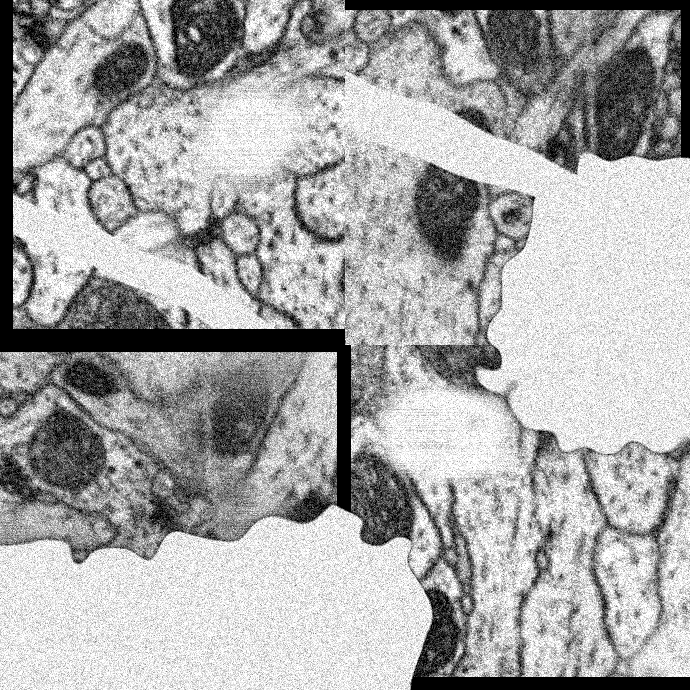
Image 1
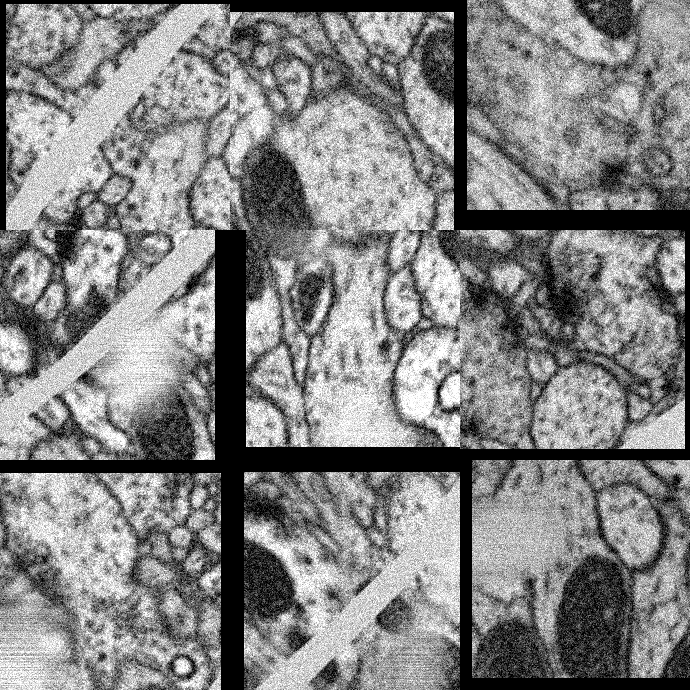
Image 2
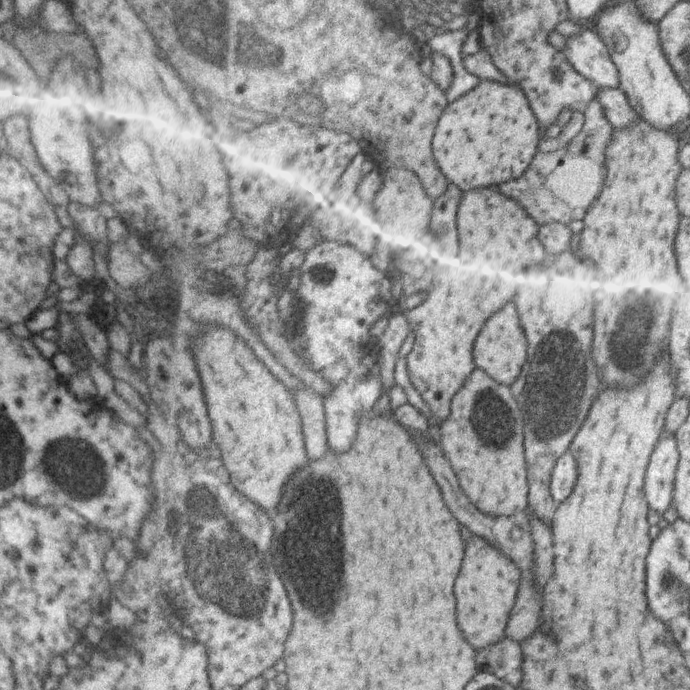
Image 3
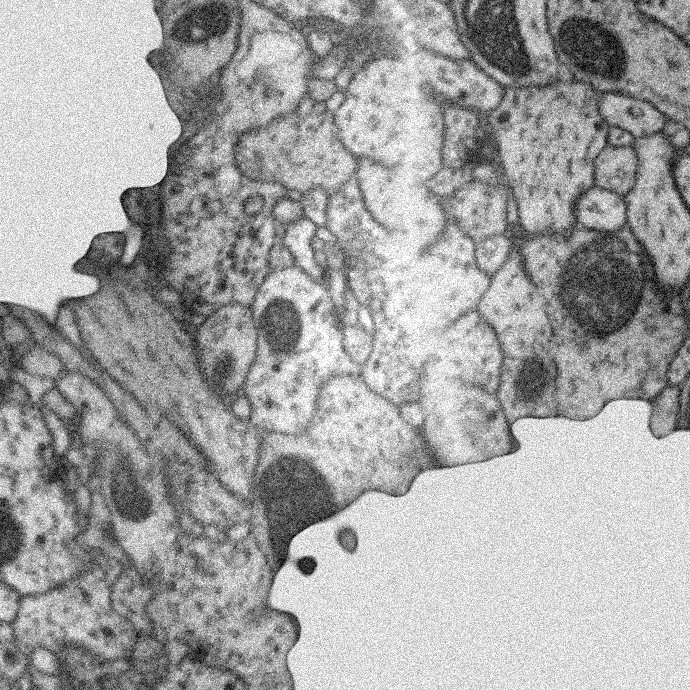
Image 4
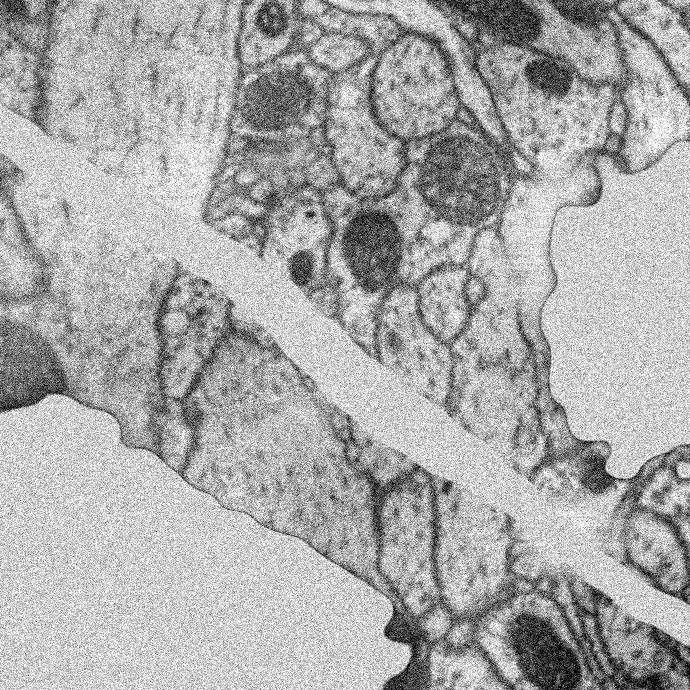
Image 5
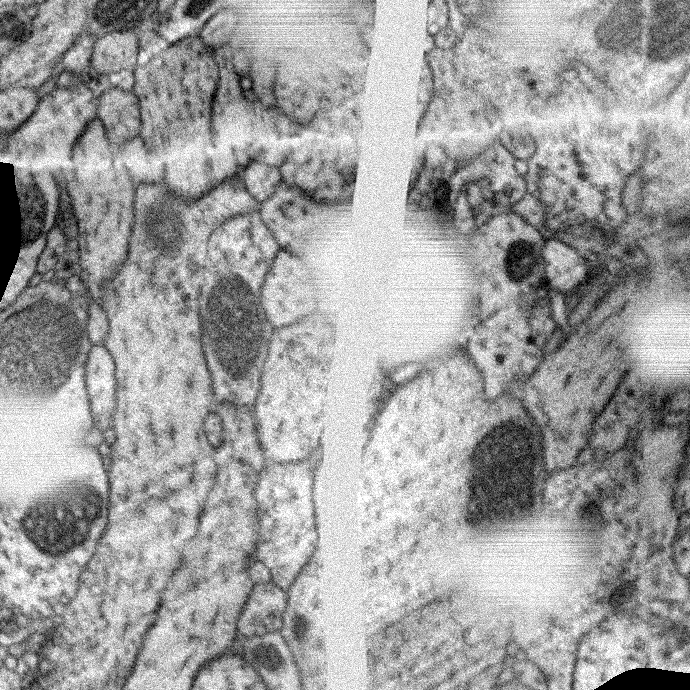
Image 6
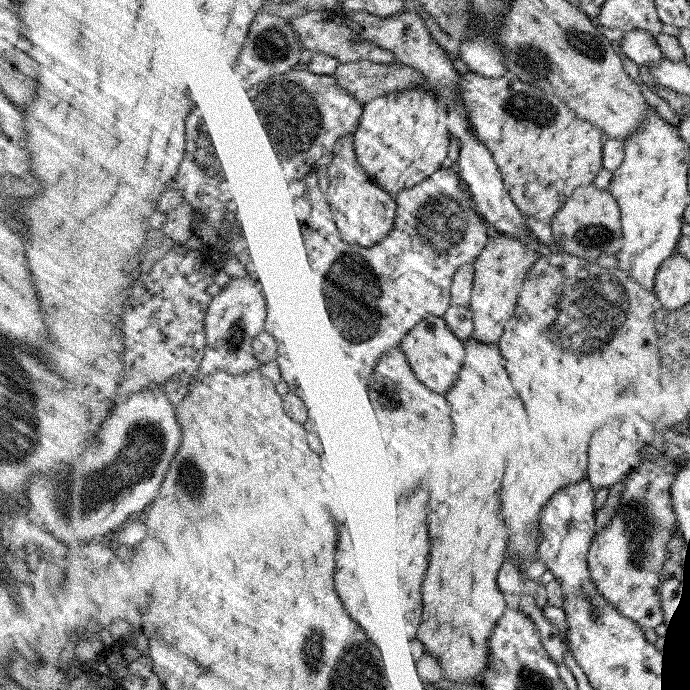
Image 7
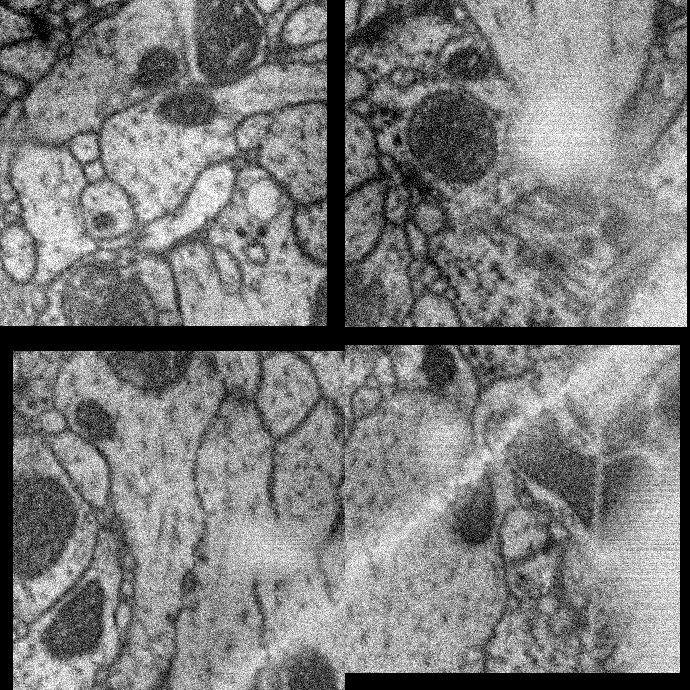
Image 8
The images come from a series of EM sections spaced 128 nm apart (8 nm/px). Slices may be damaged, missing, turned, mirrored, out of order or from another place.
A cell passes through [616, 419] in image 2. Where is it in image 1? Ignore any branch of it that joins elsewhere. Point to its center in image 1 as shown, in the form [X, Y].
[315, 123]

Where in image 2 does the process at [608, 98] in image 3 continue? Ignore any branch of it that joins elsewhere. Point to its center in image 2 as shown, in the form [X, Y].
[53, 413]

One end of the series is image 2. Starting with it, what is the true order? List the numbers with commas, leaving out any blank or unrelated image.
2, 3, 6, 4, 1, 8, 7, 5

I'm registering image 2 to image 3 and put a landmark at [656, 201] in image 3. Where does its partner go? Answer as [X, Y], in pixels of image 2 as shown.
[568, 473]

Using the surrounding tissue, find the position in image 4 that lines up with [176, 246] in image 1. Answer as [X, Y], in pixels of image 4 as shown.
[556, 224]

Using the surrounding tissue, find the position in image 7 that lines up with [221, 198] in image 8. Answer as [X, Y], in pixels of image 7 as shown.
[472, 205]

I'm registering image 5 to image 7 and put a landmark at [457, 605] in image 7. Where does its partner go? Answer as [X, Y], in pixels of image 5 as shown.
[475, 593]

